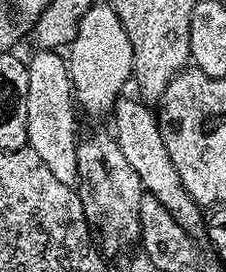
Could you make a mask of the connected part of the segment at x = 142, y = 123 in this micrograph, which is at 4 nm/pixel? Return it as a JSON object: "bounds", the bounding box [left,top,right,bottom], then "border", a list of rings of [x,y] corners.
{"bounds":[110,95,206,238],"border":[[[121,95],[113,104],[110,113],[110,120],[116,123],[114,135],[122,155],[126,157],[126,162],[130,162],[130,167],[138,173],[138,178],[144,184],[145,193],[158,198],[158,202],[162,202],[162,206],[166,206],[166,210],[174,214],[174,222],[178,222],[178,226],[182,226],[186,234],[194,238],[203,237],[206,232],[205,209],[188,193],[174,162],[170,160],[170,150],[166,150],[164,129],[157,113],[155,111],[152,113],[148,109],[151,107],[145,101],[135,95],[132,95],[133,97],[128,95]]]}

